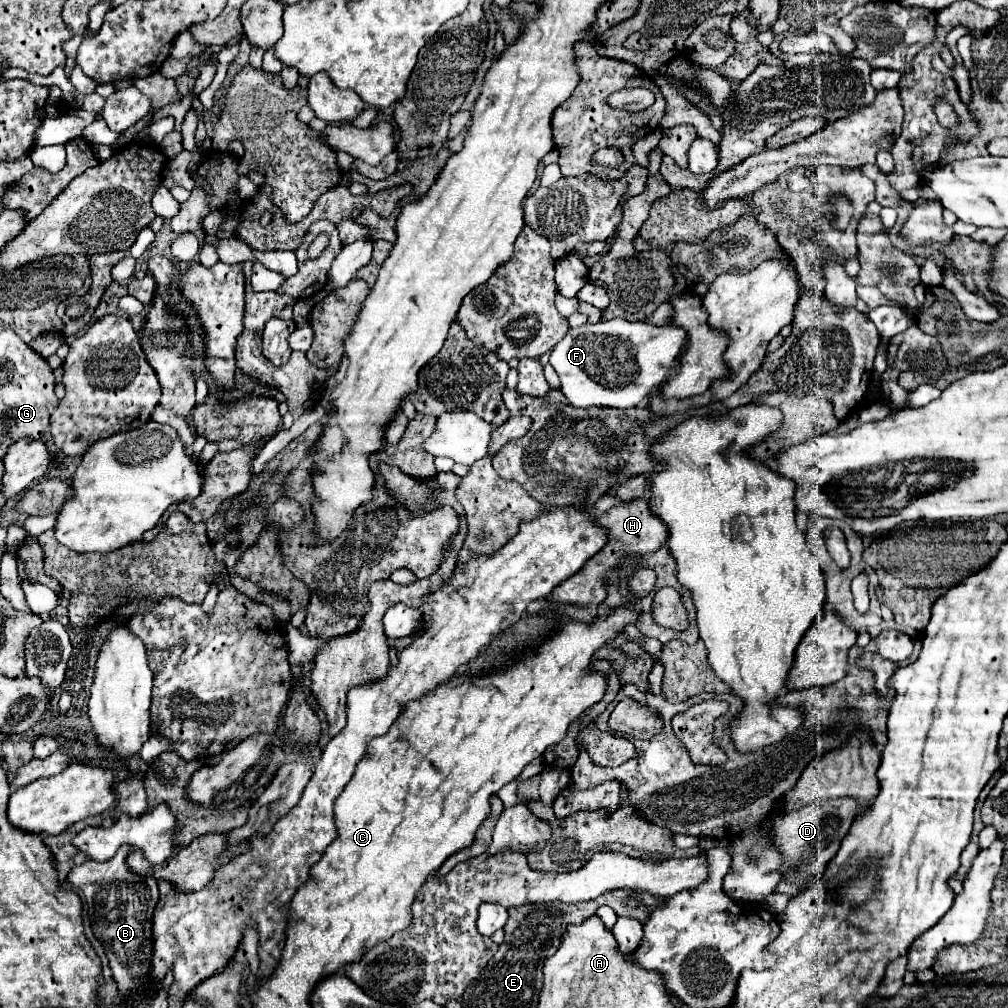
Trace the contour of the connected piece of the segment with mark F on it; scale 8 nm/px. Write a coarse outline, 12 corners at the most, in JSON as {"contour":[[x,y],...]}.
{"contour":[[682,326],[568,330],[550,364],[572,406],[638,406]]}

